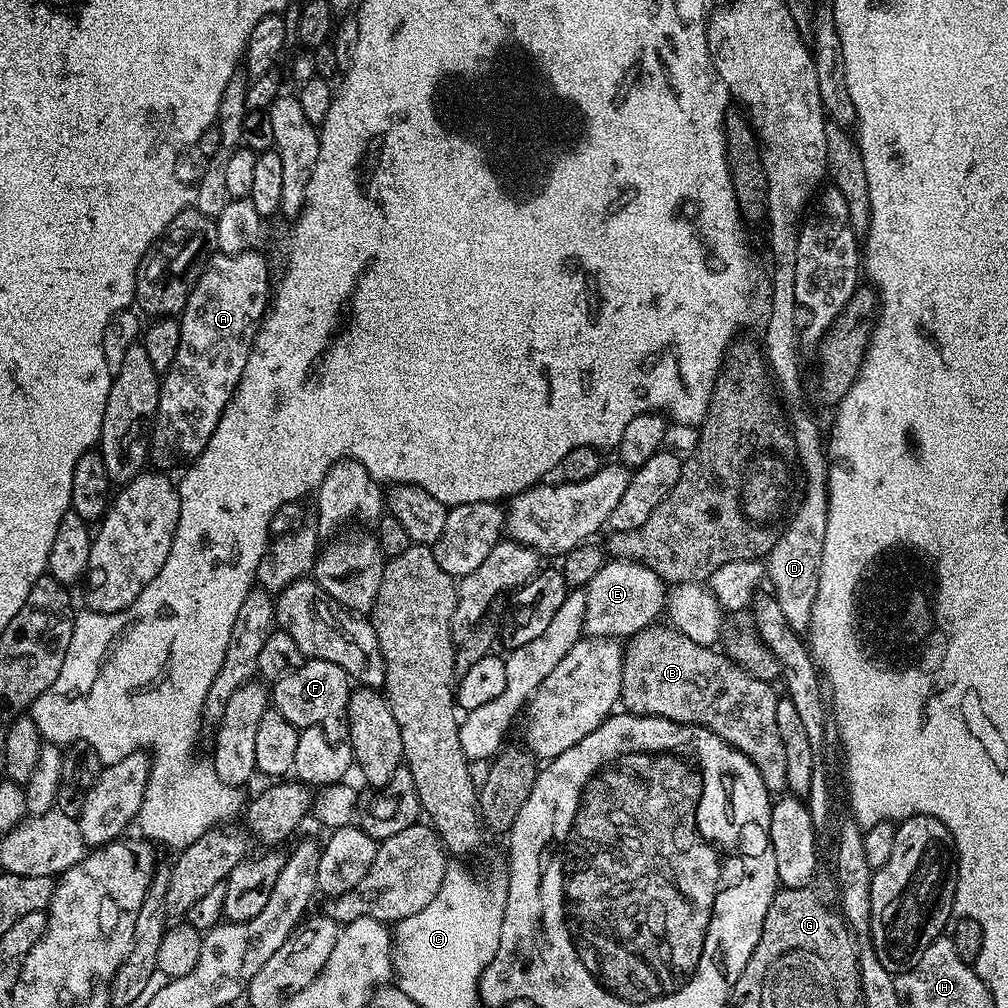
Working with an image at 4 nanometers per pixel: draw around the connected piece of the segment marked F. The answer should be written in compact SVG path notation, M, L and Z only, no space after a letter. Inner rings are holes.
M308 658L297 669L274 681L270 688L270 700L275 711L280 712L294 727L320 728L326 738L344 742L348 738L348 703L353 691L348 672L342 670L342 666Z

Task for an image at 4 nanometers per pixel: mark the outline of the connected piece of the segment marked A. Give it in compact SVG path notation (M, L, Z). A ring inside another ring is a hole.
M258 251L213 255L197 275L194 290L183 312L179 313L181 341L178 342L173 364L163 373L158 410L150 429L150 460L161 469L168 470L171 464L187 465L202 454L222 418L224 409L232 401L236 387L240 385L248 356L252 352L252 344L260 331L260 322L270 307L268 260Z

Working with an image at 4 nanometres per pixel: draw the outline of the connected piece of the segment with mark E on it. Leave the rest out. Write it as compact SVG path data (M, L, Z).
M608 562L599 574L590 578L586 589L586 614L585 621L589 625L601 624L608 628L607 635L612 638L631 638L640 631L642 621L640 621L640 611L644 608L645 621L652 622L656 615L661 615L666 604L666 584L661 580L659 574L653 568L646 568L643 564L635 562Z

